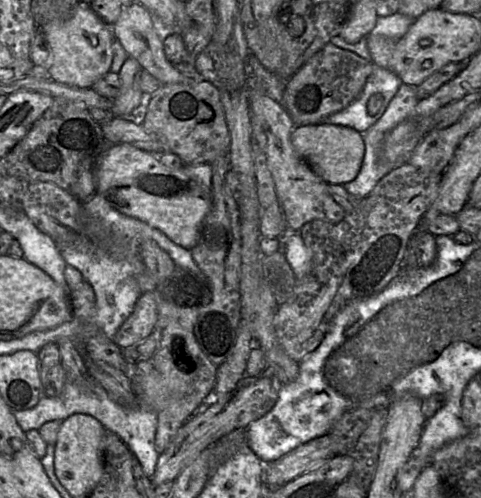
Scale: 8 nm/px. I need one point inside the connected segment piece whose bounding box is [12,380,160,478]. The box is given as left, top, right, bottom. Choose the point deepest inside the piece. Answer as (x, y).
(137, 425)

